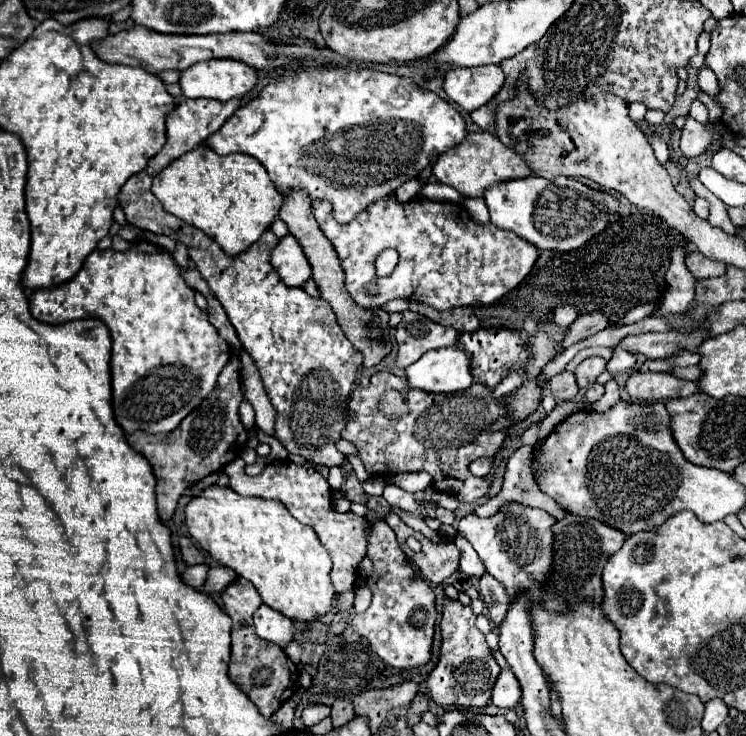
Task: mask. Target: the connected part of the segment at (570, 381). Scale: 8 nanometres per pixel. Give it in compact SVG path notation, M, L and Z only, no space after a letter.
M560 372L556 374L550 382L548 382L548 388L552 392L552 396L562 402L562 400L574 400L578 394L580 394L580 388L576 384L576 378L572 372Z

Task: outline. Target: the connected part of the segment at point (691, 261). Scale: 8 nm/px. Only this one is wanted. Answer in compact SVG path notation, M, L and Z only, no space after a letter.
M690 252L688 254L686 266L694 274L696 280L720 276L720 274L726 272L726 266L722 266L722 262L714 262L714 260L710 260L710 258L706 258L704 254L698 254L698 252Z

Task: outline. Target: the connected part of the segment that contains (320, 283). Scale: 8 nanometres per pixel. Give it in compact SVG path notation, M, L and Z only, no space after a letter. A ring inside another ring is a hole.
M290 190L290 192L282 194L282 208L278 212L278 218L288 226L288 232L302 246L302 250L312 266L312 278L320 290L320 296L322 296L322 300L326 300L332 306L332 310L336 314L336 322L344 330L346 338L352 342L352 346L360 354L364 354L362 366L372 368L384 356L388 356L394 346L394 330L390 330L390 326L388 326L388 314L384 310L364 310L364 308L356 306L356 302L352 302L350 294L344 288L344 270L340 268L340 260L336 256L336 250L334 250L332 242L322 234L314 214L312 214L310 204L312 202L304 190ZM374 318L376 318L376 324L374 324Z

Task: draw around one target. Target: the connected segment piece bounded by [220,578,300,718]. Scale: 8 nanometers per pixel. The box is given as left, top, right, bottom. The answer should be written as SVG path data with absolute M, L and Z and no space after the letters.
M236 578L234 584L222 590L220 600L222 600L222 610L232 620L232 658L230 658L228 676L258 706L260 714L264 718L270 718L294 692L300 690L300 672L296 664L284 654L282 648L264 642L262 638L256 636L252 614L262 604L262 598L252 586L252 582Z

